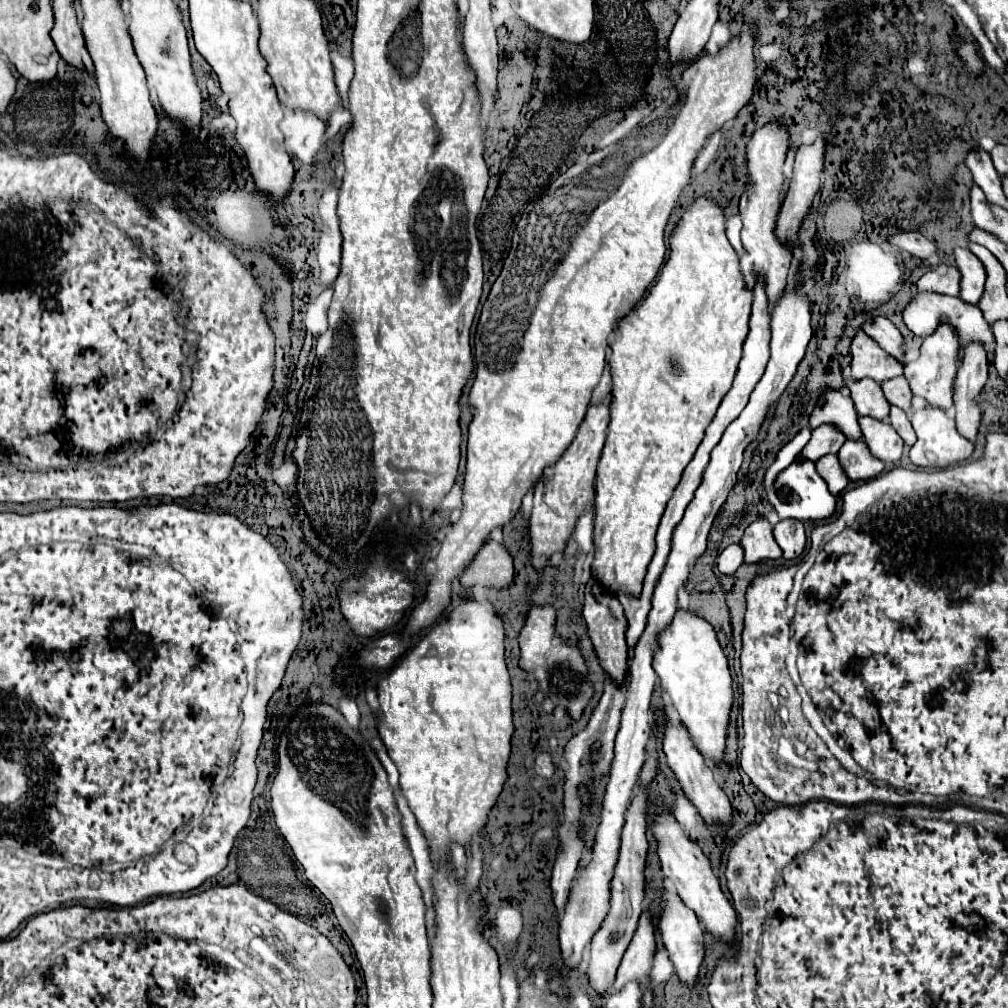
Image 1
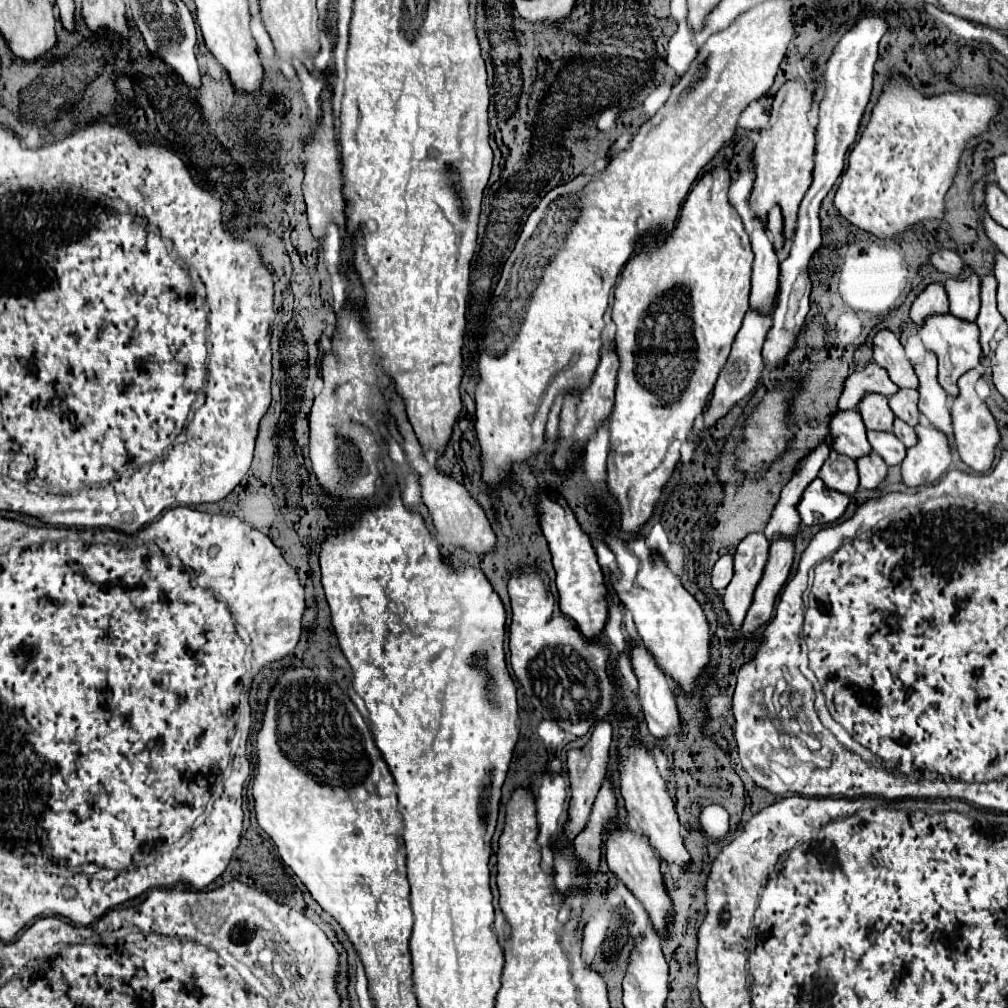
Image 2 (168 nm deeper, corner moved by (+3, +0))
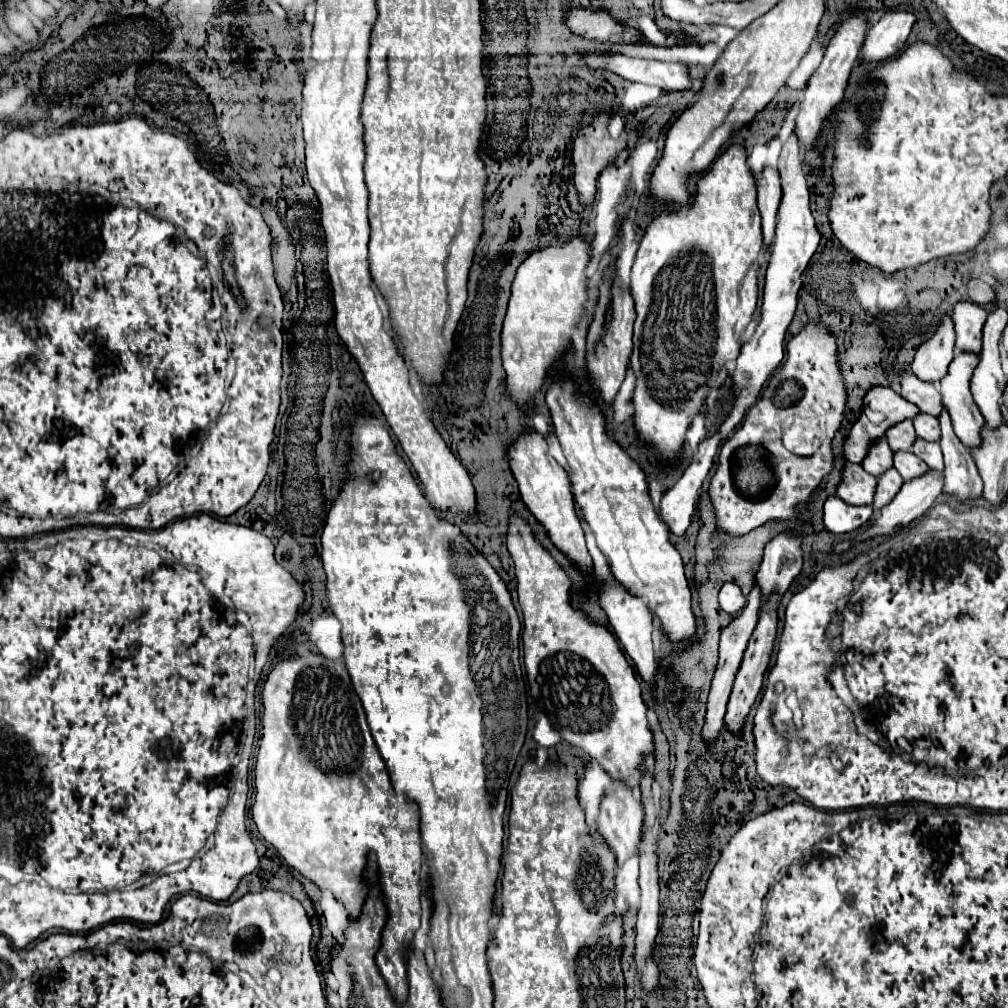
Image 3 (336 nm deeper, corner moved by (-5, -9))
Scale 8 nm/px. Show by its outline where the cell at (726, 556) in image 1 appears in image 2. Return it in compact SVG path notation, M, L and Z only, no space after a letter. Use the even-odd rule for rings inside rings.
M724 554L714 564L714 570L712 570L712 586L714 586L714 590L722 592L726 588L726 584L730 584L732 574L734 574L734 570L732 570L732 556Z

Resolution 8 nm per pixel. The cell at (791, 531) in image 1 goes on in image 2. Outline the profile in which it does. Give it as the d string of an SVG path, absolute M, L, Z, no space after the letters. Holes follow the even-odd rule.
M782 538L770 542L770 554L768 564L764 568L764 576L754 592L754 602L748 608L746 620L742 624L744 638L752 638L754 632L772 618L774 600L790 574L792 558L794 558L794 540Z

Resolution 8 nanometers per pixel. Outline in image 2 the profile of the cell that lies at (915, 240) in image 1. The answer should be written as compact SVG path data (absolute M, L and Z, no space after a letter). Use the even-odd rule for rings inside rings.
M940 250L932 254L932 266L946 276L958 276L964 270L964 260L952 250Z

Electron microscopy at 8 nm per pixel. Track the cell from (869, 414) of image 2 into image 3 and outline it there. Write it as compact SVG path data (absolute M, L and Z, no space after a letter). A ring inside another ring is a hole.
M904 419L886 431L886 441L892 451L908 451L914 439L916 439L916 433L910 419Z

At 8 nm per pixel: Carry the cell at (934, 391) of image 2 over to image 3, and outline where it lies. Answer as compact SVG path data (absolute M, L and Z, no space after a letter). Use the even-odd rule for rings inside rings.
M942 407L942 413L938 415L942 437L942 453L944 453L944 493L956 495L960 501L974 499L982 495L982 479L978 475L978 469L972 461L972 455L962 441L958 441L948 411Z

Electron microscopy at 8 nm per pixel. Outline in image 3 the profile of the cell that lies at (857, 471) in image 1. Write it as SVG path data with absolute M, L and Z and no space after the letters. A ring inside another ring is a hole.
M892 467L888 471L884 471L878 477L878 487L876 487L876 495L874 495L874 509L882 509L884 505L888 505L894 495L898 493L898 489L902 487L904 479L900 477L900 473Z

